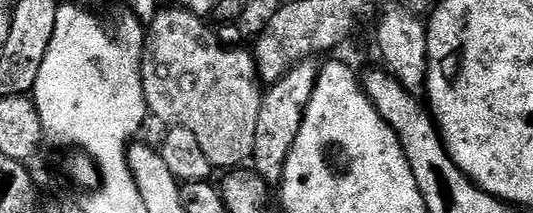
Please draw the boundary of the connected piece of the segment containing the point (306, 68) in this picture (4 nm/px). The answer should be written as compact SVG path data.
M315 58L303 59L263 92L258 109L258 125L254 128L254 153L250 163L265 184L279 185L284 180L286 157L290 149L294 149L294 141L298 141L298 129L302 129L320 69L321 64Z

